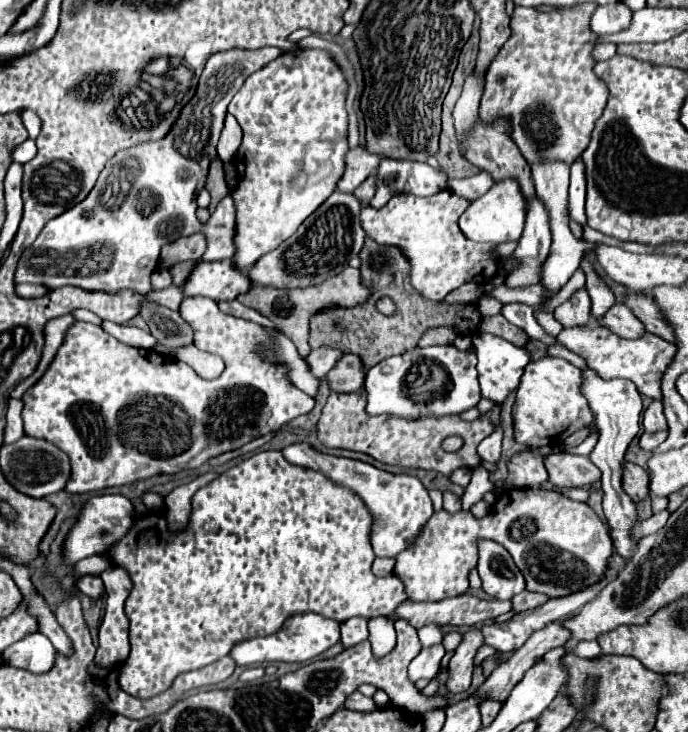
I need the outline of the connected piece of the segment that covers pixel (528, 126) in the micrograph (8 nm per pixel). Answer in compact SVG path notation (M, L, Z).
M581 3L555 11L515 7L511 15L511 37L487 69L483 105L479 109L479 115L481 121L489 125L495 123L495 119L505 117L511 127L511 139L521 149L521 155L527 159L527 163L557 159L567 165L573 165L587 149L595 121L603 115L609 89L605 81L593 73L593 49L599 45L601 35L593 33L589 25L591 15L597 7L597 3Z

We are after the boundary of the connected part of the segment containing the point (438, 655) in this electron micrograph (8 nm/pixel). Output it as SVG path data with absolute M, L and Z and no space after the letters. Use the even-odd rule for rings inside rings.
M433 645L429 649L421 649L419 655L409 663L409 679L417 683L419 679L433 679L439 673L439 661L443 659L443 645Z

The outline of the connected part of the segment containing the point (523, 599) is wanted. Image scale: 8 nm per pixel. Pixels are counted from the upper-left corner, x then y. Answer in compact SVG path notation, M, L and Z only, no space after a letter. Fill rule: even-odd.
M523 591L523 593L515 595L515 599L511 599L511 601L513 601L513 609L515 609L515 611L526 611L543 605L547 599L549 599L549 597L543 595L543 593Z

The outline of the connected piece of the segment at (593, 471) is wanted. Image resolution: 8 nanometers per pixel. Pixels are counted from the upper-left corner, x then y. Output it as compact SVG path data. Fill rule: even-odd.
M551 453L543 463L549 473L549 485L557 489L585 487L601 479L601 471L589 461L589 457L579 457L573 453Z

